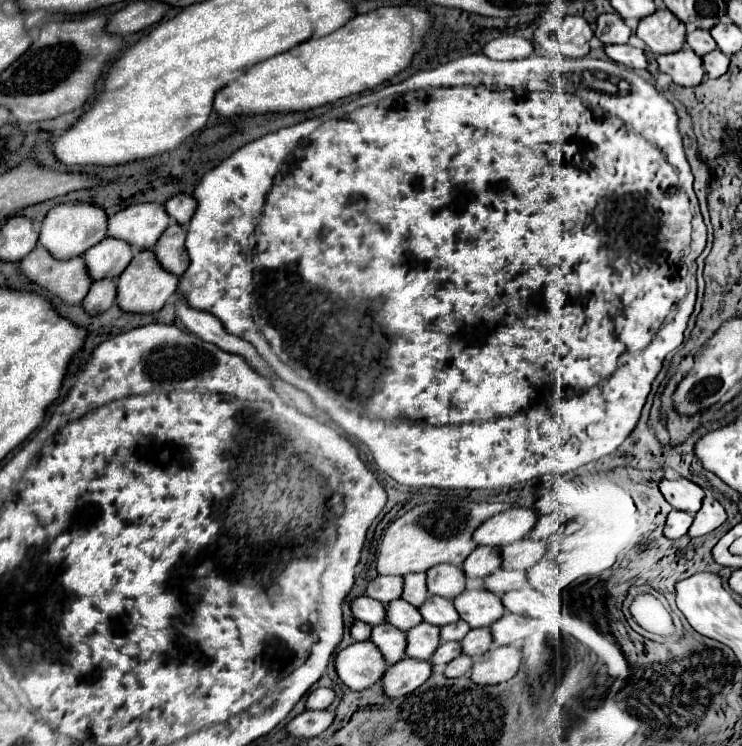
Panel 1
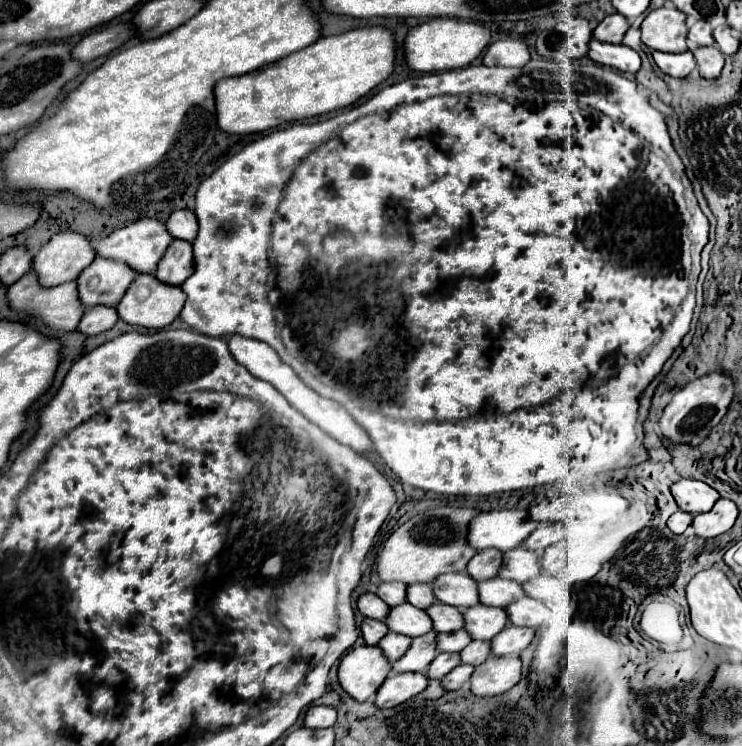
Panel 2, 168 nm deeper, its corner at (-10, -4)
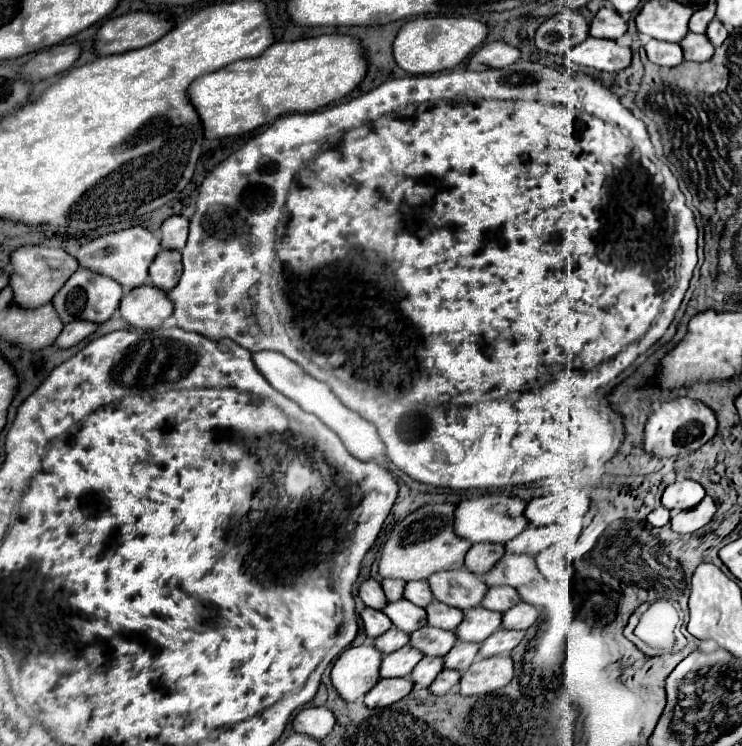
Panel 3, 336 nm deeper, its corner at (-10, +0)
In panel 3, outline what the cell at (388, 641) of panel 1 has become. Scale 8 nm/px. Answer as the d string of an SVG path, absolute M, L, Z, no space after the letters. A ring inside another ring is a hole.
M392 626L388 632L384 632L382 636L376 638L374 646L376 646L382 654L390 654L390 652L400 650L400 648L406 646L408 642L410 642L410 636L408 636L406 632L402 632L402 630L398 630L398 628Z

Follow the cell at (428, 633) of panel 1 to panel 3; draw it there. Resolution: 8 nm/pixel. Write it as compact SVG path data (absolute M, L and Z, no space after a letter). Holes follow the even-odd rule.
M404 646L398 652L386 654L380 664L380 678L404 678L412 668L422 660L422 654L416 648Z

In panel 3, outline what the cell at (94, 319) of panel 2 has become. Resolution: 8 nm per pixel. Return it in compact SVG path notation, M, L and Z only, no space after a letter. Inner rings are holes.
M70 322L62 328L62 332L58 334L58 338L54 340L56 348L70 348L74 344L78 344L80 340L84 340L88 334L92 334L96 330L96 324L92 322Z

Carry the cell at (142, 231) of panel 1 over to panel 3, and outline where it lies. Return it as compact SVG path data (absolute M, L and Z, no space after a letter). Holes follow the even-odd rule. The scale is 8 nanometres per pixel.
M134 226L134 228L122 230L122 232L100 236L96 240L84 244L76 252L76 260L82 268L116 280L128 292L132 288L138 288L138 286L144 286L150 282L148 280L148 268L150 268L152 260L156 258L156 254L160 252L160 248L162 248L160 240L152 232L148 232L146 228Z

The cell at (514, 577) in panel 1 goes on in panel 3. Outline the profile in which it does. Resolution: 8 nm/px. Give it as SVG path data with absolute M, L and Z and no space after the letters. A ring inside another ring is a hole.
M494 586L488 588L488 594L482 600L482 606L494 612L506 612L510 606L516 606L520 602L520 594L510 586Z

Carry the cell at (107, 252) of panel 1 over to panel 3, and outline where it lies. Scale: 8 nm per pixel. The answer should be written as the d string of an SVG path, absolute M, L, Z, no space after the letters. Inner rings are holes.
M78 268L72 274L72 278L62 286L62 290L58 290L58 294L52 298L52 306L64 324L74 322L74 320L86 320L86 322L102 324L114 314L114 310L120 304L120 298L122 298L122 286L118 282L114 282L108 276L92 274L84 268Z

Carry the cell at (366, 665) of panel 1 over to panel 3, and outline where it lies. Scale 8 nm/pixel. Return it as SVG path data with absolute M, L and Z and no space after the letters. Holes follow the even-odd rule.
M374 646L348 648L332 666L332 686L338 690L340 698L354 702L362 698L378 680L378 668L382 654Z

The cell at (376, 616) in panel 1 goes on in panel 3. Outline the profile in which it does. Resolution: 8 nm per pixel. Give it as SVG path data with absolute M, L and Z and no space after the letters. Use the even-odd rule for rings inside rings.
M368 578L366 582L360 584L360 598L364 600L366 606L370 606L374 610L382 610L388 604L380 582L376 582L374 578Z

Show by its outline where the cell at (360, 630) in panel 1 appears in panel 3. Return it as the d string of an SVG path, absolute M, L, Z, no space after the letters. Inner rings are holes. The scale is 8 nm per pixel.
M364 608L360 616L362 616L362 622L364 622L364 630L366 630L366 634L372 636L372 638L384 634L384 632L390 630L390 626L392 626L390 618L386 618L384 612L374 610L374 608Z

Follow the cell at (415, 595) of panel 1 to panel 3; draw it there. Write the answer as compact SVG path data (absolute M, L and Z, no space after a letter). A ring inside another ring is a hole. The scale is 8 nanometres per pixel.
M408 582L404 588L404 598L420 608L426 608L434 600L428 582Z

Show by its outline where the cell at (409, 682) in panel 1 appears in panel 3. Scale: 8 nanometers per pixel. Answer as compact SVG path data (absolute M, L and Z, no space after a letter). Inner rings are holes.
M408 678L380 680L380 682L364 696L364 704L370 706L370 708L390 706L390 704L402 700L410 690L412 690L412 684L410 684Z

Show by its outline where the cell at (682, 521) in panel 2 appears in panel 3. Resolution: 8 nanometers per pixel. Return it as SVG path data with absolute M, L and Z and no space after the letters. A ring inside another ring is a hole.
M658 506L658 508L654 508L654 510L646 516L646 520L648 520L652 526L666 526L666 524L670 522L670 510L666 510L664 506Z

